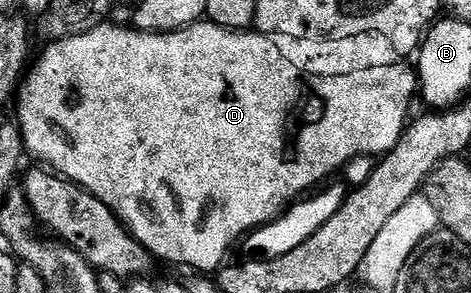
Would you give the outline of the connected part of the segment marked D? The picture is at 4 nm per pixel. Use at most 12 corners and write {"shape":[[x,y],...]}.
{"shape":[[113,22],[17,93],[39,165],[210,274],[402,137],[405,63]]}

